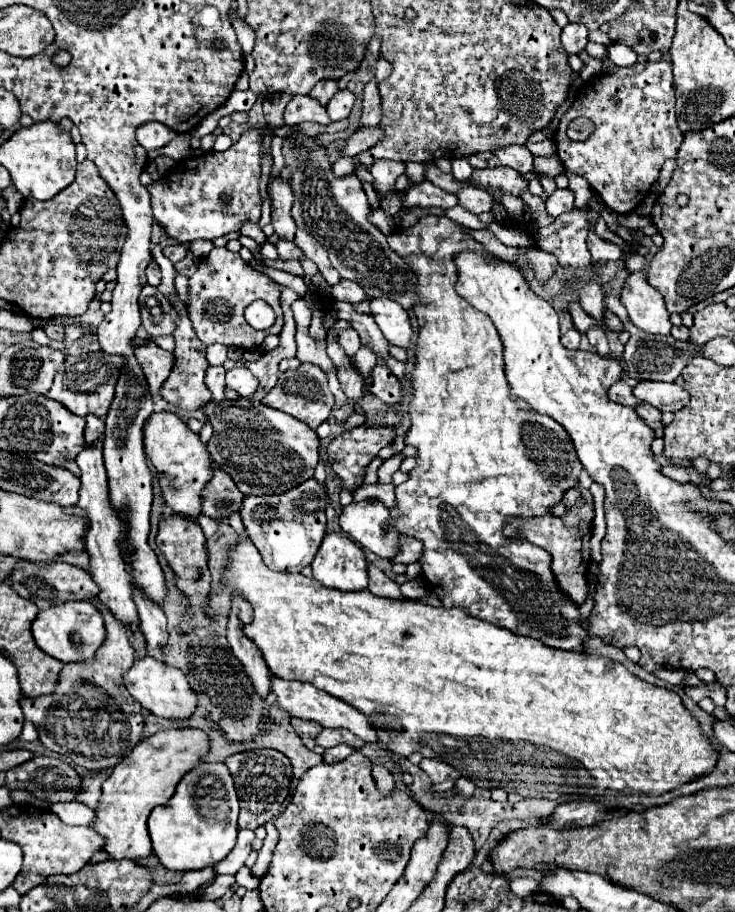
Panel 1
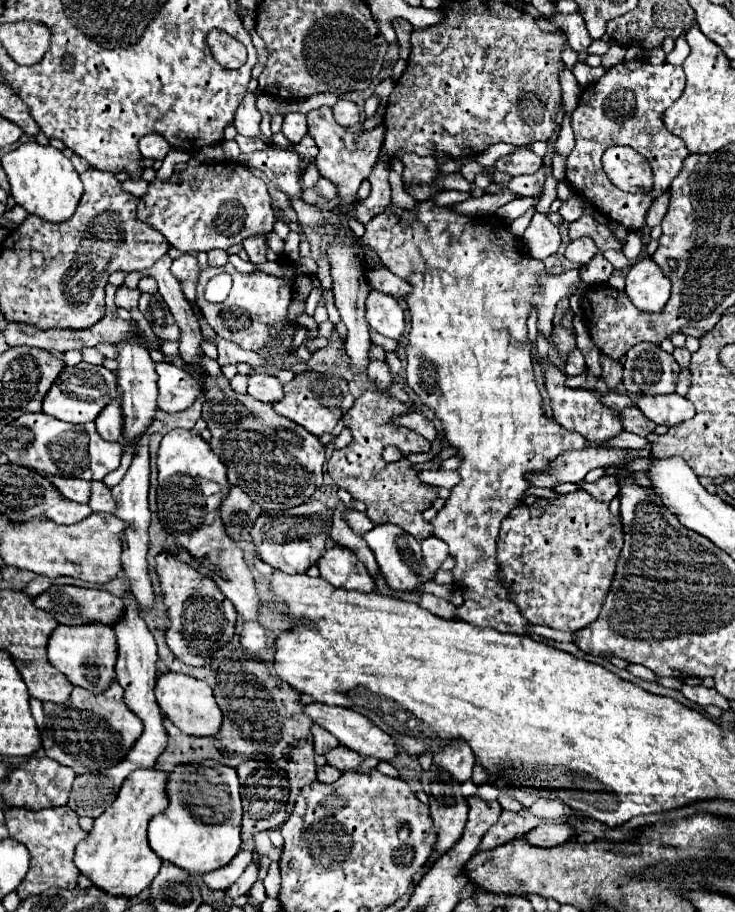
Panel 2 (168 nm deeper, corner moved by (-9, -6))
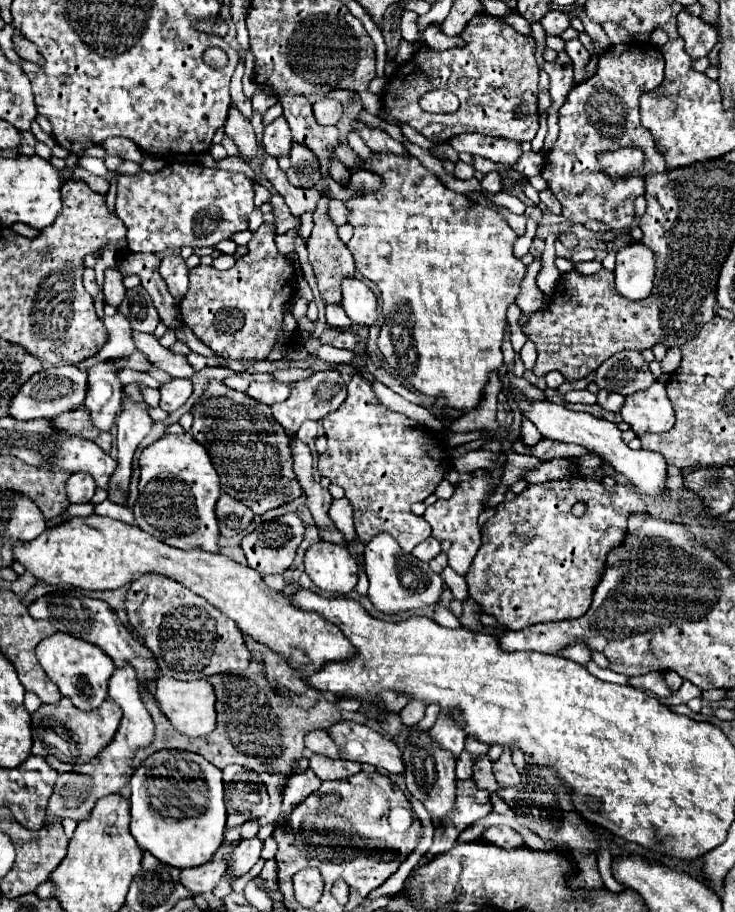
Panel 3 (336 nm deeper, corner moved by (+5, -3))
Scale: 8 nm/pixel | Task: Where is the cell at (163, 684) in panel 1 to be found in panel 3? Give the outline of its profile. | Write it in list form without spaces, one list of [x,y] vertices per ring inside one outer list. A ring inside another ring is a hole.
[[[158,678],[156,702],[178,732],[182,732],[186,736],[206,736],[206,734],[214,732],[216,696],[214,696],[214,688],[210,686],[208,680],[202,678],[202,680],[194,680],[194,682],[180,682],[174,678]]]

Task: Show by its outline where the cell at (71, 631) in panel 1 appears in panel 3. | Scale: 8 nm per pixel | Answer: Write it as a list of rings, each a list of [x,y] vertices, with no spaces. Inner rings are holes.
[[[56,632],[38,644],[36,656],[48,678],[58,686],[62,696],[70,698],[76,708],[90,712],[96,710],[108,698],[108,680],[116,666],[98,646],[82,642],[70,634]]]

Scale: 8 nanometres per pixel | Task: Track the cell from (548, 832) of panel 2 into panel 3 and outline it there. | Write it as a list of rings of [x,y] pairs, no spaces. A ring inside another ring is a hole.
[[[492,826],[484,830],[482,842],[490,842],[498,848],[518,848],[522,846],[522,836],[508,826]]]

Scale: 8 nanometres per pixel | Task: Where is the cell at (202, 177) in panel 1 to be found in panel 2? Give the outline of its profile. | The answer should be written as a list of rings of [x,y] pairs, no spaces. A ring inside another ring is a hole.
[[[200,163],[198,167],[186,167],[184,171],[174,171],[174,175],[168,181],[154,179],[146,195],[140,197],[138,217],[144,223],[150,223],[154,229],[158,229],[172,247],[184,253],[228,249],[232,245],[240,245],[244,239],[252,235],[270,233],[274,223],[274,215],[272,215],[274,209],[270,205],[266,183],[252,174],[245,175],[244,179],[242,171],[246,171],[246,167],[242,167],[240,163],[230,163],[230,165],[232,167],[224,167],[224,163]]]

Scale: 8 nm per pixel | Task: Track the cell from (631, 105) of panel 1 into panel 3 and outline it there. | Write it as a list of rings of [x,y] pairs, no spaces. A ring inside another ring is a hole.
[[[630,42],[630,46],[628,44],[608,46],[600,54],[596,74],[590,80],[576,84],[570,90],[564,106],[560,108],[560,116],[558,116],[558,124],[560,124],[558,140],[548,150],[548,154],[544,156],[544,166],[542,166],[542,178],[548,182],[550,190],[560,200],[562,216],[566,220],[576,222],[576,224],[586,224],[588,220],[598,220],[598,222],[604,222],[612,230],[618,230],[618,232],[630,228],[630,224],[634,220],[634,198],[644,194],[646,174],[666,170],[666,160],[658,152],[656,140],[650,136],[650,130],[646,130],[640,124],[640,114],[638,114],[640,94],[656,90],[662,84],[662,80],[664,80],[662,52],[656,46],[652,46],[650,42]],[[626,146],[640,148],[644,152],[644,170],[632,170],[630,182],[612,182],[604,174],[602,166],[598,162],[598,154],[600,154],[600,150],[618,150],[618,148],[626,148]]]

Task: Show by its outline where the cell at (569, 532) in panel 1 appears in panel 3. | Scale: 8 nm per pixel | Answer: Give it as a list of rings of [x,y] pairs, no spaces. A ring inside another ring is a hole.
[[[570,474],[560,480],[528,484],[528,488],[514,500],[498,504],[496,514],[482,530],[482,546],[466,572],[470,598],[482,608],[482,612],[494,616],[498,624],[508,630],[522,630],[540,622],[572,620],[586,614],[592,604],[592,594],[604,574],[608,552],[620,546],[628,534],[628,516],[646,512],[644,500],[632,488],[630,482],[616,482],[614,488],[604,488],[602,480]],[[576,502],[586,506],[582,518],[572,514]]]

